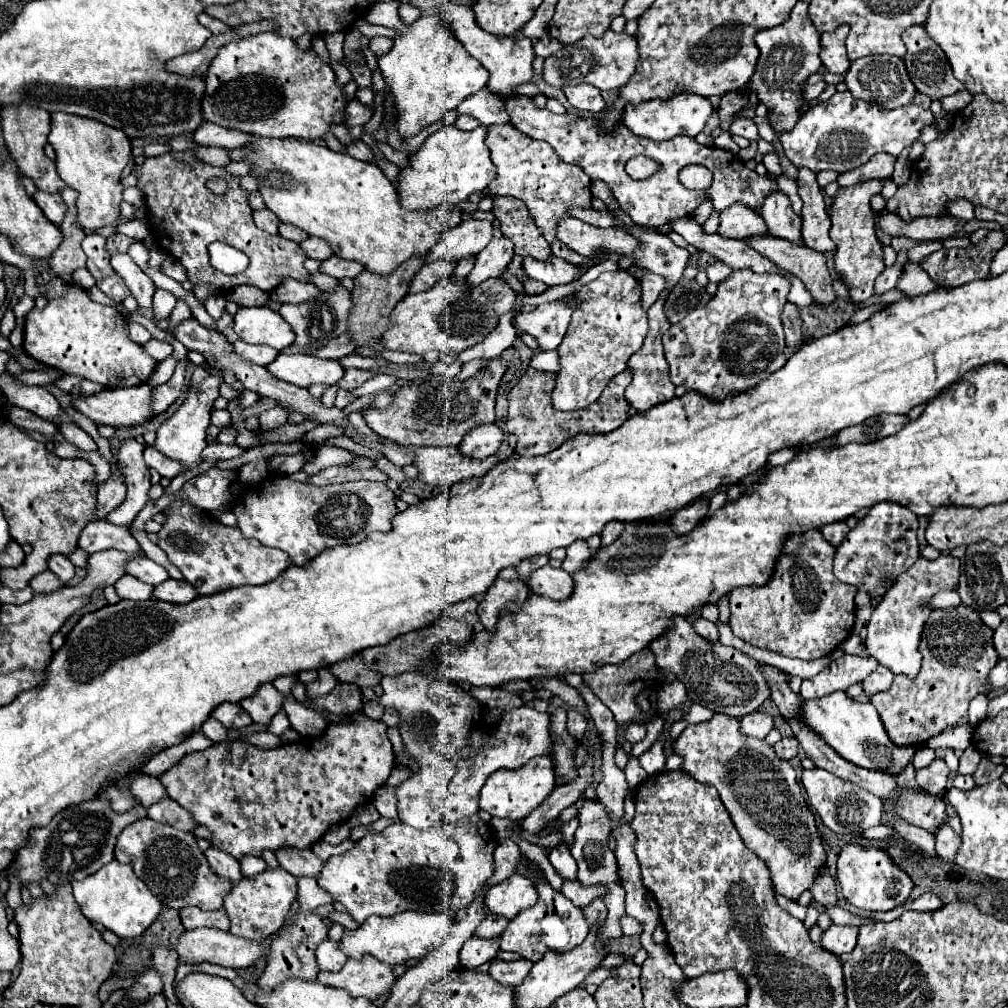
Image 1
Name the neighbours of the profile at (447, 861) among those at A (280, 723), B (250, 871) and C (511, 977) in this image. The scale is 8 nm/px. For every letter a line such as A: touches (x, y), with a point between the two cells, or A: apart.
A: apart
B: apart
C: apart

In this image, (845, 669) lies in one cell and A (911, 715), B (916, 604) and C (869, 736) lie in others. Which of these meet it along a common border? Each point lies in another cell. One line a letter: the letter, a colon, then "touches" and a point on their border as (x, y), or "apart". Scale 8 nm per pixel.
A: apart
B: touches (875, 659)
C: touches (824, 695)

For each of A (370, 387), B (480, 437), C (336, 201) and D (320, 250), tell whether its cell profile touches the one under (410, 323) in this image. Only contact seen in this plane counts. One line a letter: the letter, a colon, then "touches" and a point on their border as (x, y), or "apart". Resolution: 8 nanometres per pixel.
A: apart
B: apart
C: apart
D: apart

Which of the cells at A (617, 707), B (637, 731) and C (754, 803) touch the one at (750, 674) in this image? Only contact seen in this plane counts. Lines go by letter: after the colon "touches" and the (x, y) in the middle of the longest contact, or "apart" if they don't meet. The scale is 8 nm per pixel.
A: touches (654, 656)
B: apart
C: touches (728, 715)

